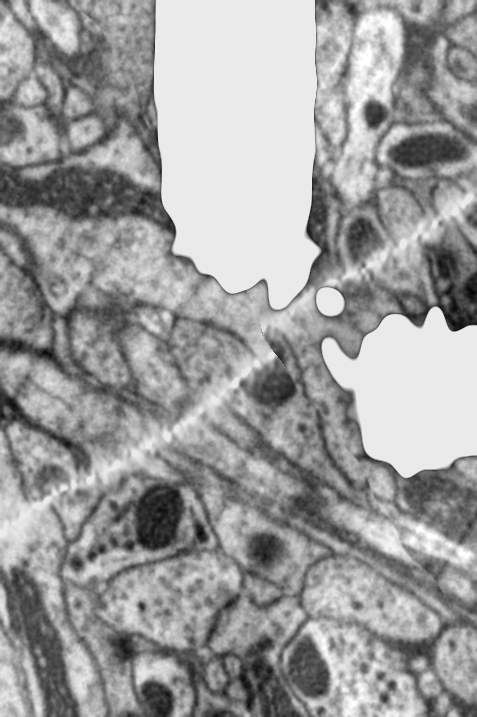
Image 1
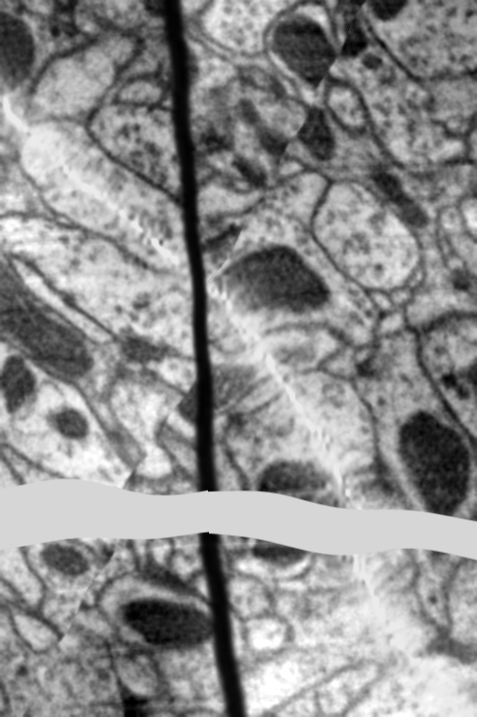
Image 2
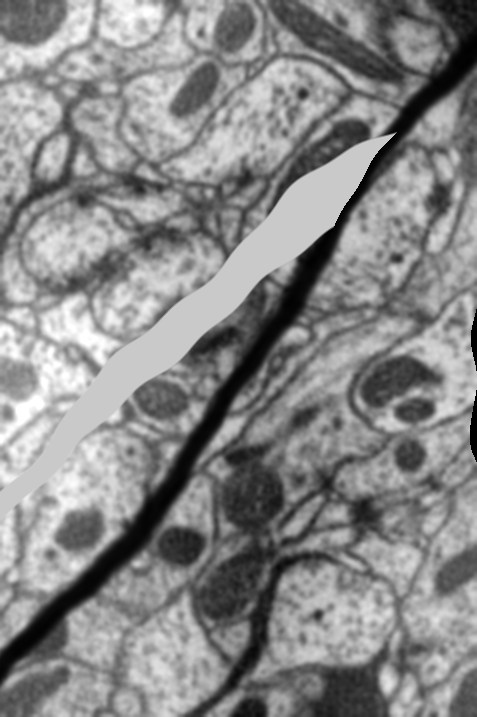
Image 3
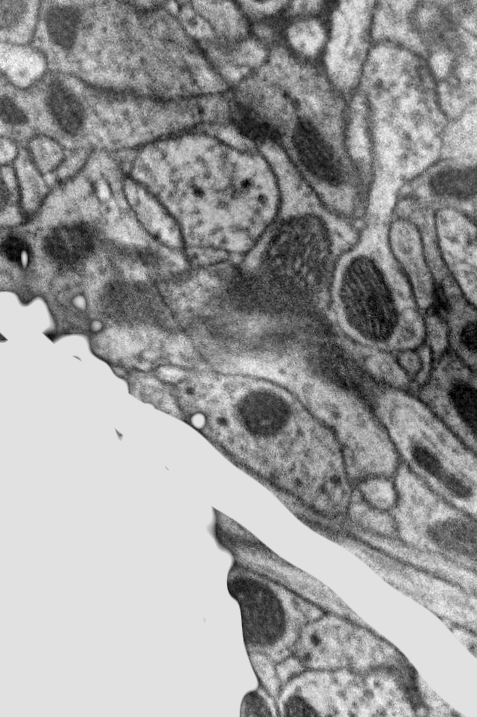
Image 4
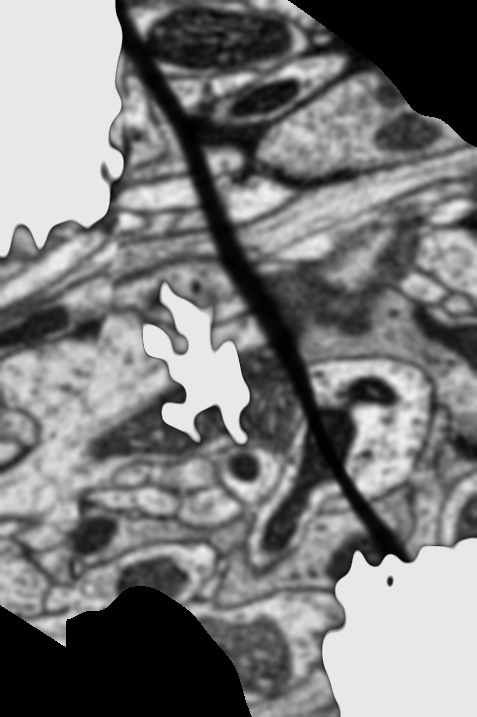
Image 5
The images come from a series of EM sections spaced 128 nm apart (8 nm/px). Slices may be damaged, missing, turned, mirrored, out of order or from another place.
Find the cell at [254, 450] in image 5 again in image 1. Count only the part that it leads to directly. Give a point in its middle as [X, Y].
[379, 48]

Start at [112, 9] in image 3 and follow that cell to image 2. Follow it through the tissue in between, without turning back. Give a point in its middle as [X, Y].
[240, 12]

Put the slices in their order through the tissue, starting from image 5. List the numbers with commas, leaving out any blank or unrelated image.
5, 1, 4, 2, 3

